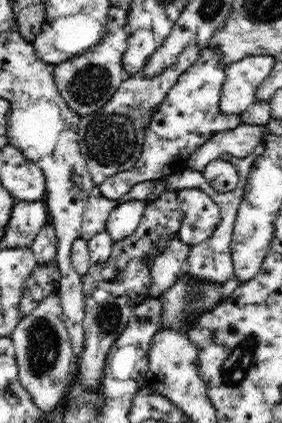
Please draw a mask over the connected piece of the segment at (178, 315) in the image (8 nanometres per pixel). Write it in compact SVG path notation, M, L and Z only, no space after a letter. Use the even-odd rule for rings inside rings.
M187 274L178 277L178 281L158 297L163 310L161 329L188 332L200 315L220 305L219 301L224 301L237 286L230 280L226 283L209 283L191 279Z

